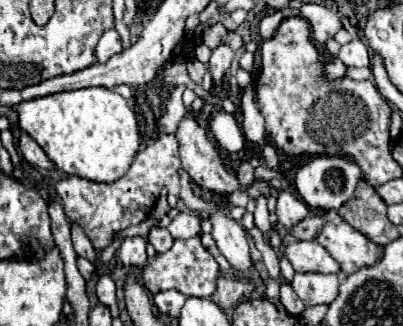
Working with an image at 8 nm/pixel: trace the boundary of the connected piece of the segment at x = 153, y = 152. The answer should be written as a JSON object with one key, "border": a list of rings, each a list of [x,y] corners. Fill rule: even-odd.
{"border":[[[162,136],[154,142],[150,142],[150,146],[146,146],[146,150],[140,150],[134,156],[130,170],[116,182],[104,184],[104,182],[92,182],[92,180],[80,178],[80,176],[68,176],[56,184],[56,192],[62,200],[68,222],[78,224],[84,230],[84,234],[90,238],[94,248],[98,252],[102,252],[112,244],[112,240],[118,232],[126,230],[128,226],[136,226],[150,216],[150,212],[160,196],[160,190],[164,188],[164,182],[178,168],[180,168],[178,142],[174,136]]]}

